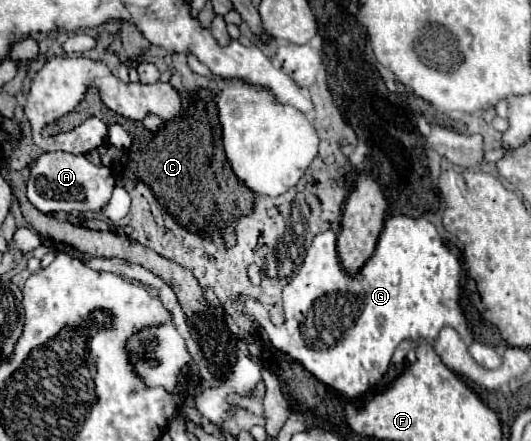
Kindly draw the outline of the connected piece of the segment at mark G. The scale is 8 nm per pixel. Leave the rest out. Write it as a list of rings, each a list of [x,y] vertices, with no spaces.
[[[386,216],[384,230],[380,232],[374,254],[366,260],[366,264],[358,270],[358,274],[348,274],[336,252],[336,232],[328,230],[318,234],[312,240],[312,246],[306,252],[302,268],[292,276],[286,284],[284,312],[286,322],[282,328],[276,328],[272,322],[264,320],[264,310],[258,300],[248,296],[236,296],[232,306],[238,314],[250,318],[258,328],[268,336],[276,350],[284,352],[290,360],[304,366],[312,376],[330,388],[342,392],[348,398],[356,398],[366,394],[376,382],[386,374],[390,358],[396,346],[404,340],[436,340],[438,332],[444,326],[452,326],[462,340],[470,346],[472,332],[468,330],[468,322],[460,310],[460,262],[458,258],[444,246],[438,230],[425,218],[410,216]]]

